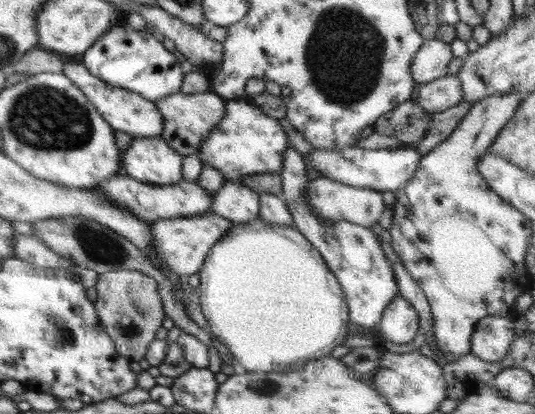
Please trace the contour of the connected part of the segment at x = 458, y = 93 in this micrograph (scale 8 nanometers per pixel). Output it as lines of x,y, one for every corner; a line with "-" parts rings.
448,74
437,78
421,85
417,103
428,113
443,112
463,101
461,86
457,76

